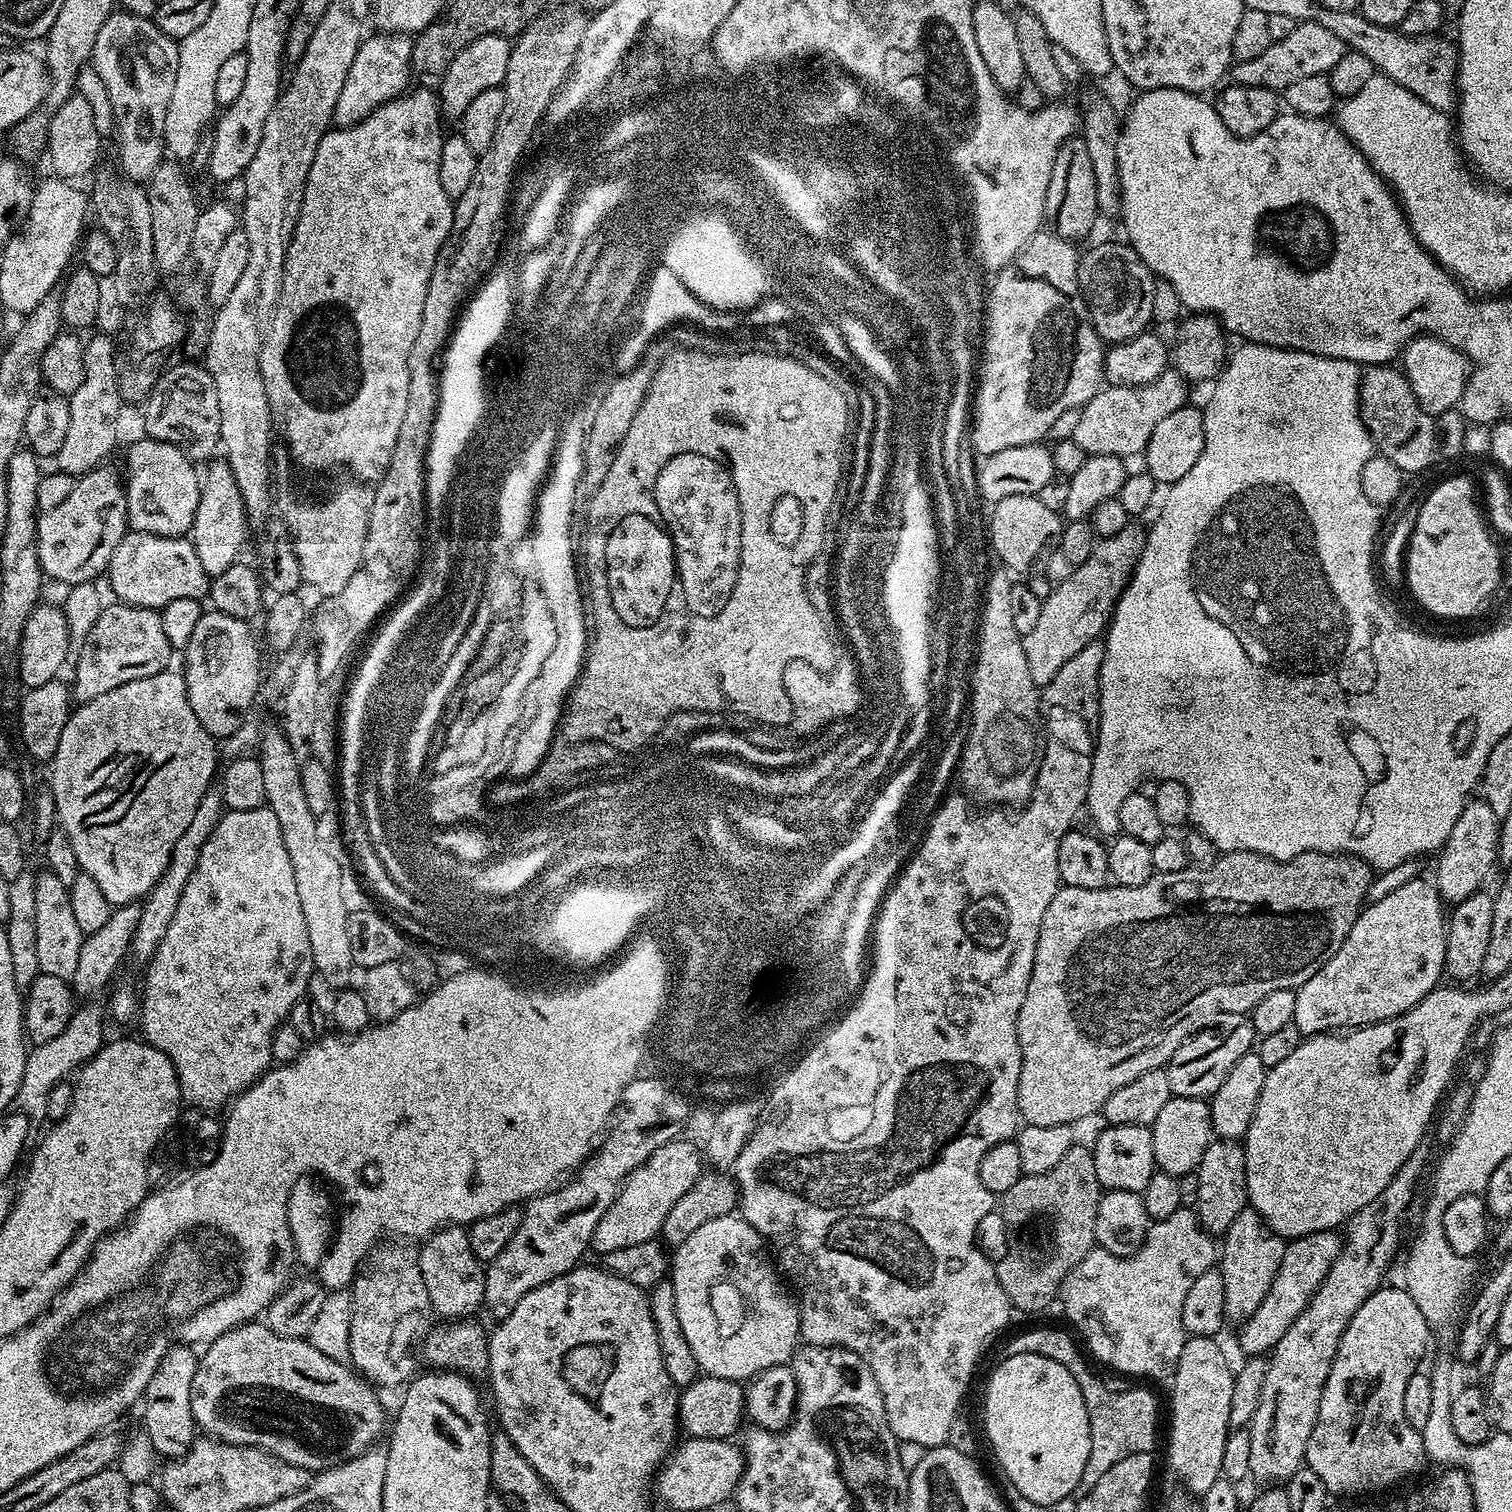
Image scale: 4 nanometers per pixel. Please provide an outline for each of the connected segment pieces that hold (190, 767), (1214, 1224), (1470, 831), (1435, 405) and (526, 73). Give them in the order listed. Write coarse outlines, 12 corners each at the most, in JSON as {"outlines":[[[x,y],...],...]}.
{"outlines":[[[183,671],[68,713],[50,790],[81,873],[143,901],[213,787]],[[1213,1139],[1196,1217],[1223,1237],[1248,1203],[1243,1143]],[[1469,799],[1438,853],[1434,883],[1454,906],[1498,864],[1501,817]],[[1439,336],[1404,347],[1402,371],[1433,417],[1457,407],[1470,364]],[[588,16],[515,37],[494,139],[454,202],[410,358],[420,388],[500,259],[514,181]]]}

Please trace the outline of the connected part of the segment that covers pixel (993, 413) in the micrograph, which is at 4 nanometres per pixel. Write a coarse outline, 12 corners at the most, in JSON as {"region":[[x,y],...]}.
{"region":[[1077,245],[986,292],[970,448],[1039,444],[1105,383]]}

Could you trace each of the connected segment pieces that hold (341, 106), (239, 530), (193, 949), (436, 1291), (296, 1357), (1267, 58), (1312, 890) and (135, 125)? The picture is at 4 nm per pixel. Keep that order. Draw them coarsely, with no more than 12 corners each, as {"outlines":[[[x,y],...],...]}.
{"outlines":[[[365,35],[334,102],[348,128],[409,91],[413,37]],[[216,458],[200,481],[190,539],[211,578],[241,559],[250,525]],[[228,810],[138,1025],[217,1110],[314,980],[274,810]],[[467,1227],[439,1228],[416,1261],[437,1317],[481,1311],[486,1268]],[[264,1322],[199,1357],[195,1427],[311,1474],[385,1431],[377,1389]],[[1300,22],[1258,58],[1235,61],[1230,80],[1283,90],[1325,75],[1346,45]],[[1357,856],[1061,886],[1016,1023],[1075,1125],[1346,942]],[[113,10],[90,67],[110,90],[119,171],[165,159],[177,41]]]}

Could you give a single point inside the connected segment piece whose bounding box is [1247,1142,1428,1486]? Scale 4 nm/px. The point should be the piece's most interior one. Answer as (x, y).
(1298, 1366)

